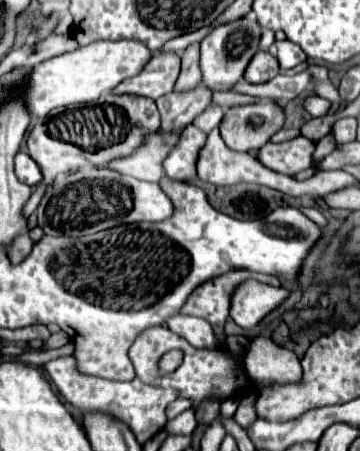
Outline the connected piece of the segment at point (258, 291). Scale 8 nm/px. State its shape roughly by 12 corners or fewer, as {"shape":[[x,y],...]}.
{"shape":[[257,280],[237,286],[231,318],[251,330],[287,300],[287,288]]}

